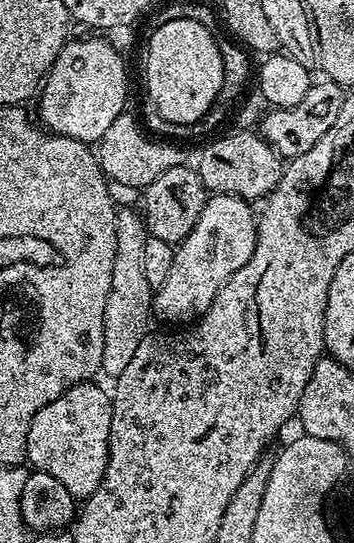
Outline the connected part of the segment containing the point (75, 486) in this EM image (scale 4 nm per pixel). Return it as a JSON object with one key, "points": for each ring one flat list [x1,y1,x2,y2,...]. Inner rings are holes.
{"points":[[85,381,82,385,71,387,59,399,47,403,43,411,31,419,31,427,27,431,27,451,25,452,28,464,33,464,32,468,39,473,51,475,54,479,59,479,67,491,75,499,90,497,99,487,103,479,103,471,107,467,109,458,109,436,111,435,111,411,113,403,108,392,105,393,93,381]]}

